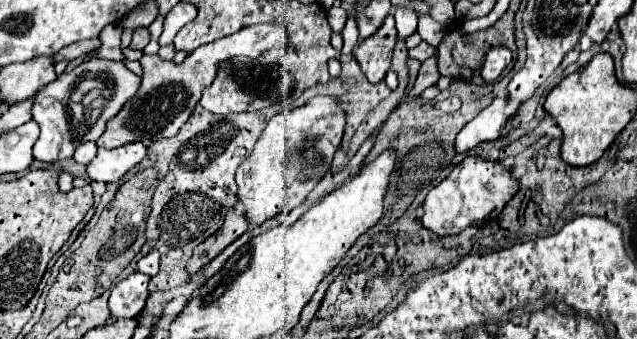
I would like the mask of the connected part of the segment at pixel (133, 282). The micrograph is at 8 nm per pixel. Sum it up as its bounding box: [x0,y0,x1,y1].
[108,272,150,318]

